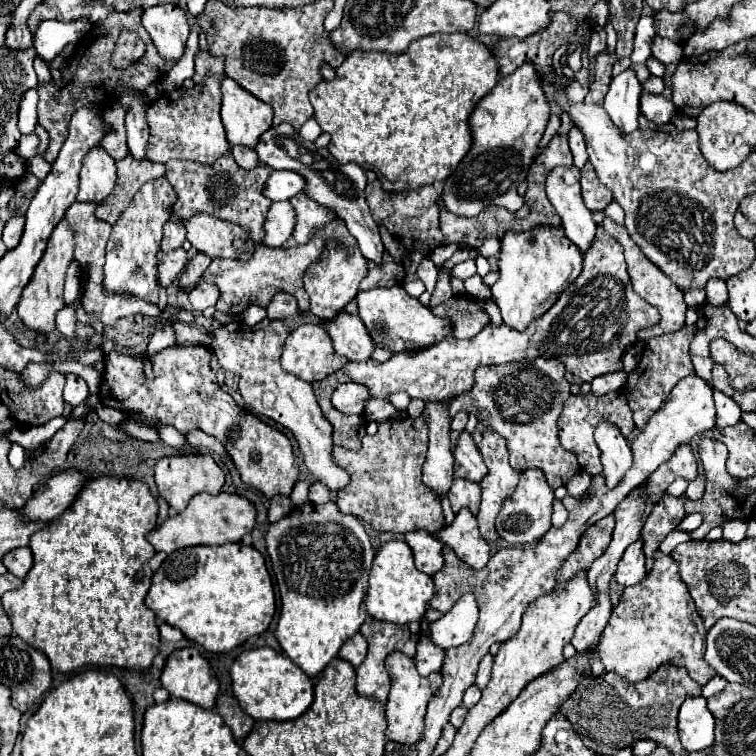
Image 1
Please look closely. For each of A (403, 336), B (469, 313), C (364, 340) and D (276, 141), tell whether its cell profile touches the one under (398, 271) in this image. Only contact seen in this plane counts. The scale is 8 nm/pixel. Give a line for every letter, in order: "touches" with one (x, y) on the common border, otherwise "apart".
A: touches (381, 286)
B: apart
C: apart
D: touches (375, 261)

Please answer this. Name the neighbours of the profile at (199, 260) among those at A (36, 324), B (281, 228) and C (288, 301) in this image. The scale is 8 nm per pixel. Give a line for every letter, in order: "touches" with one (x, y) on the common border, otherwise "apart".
A: apart
B: apart
C: apart

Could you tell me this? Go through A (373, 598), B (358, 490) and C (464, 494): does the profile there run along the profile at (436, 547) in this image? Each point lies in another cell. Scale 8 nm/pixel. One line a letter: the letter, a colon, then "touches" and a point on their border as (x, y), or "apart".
A: touches (414, 560)
B: touches (421, 529)
C: apart

